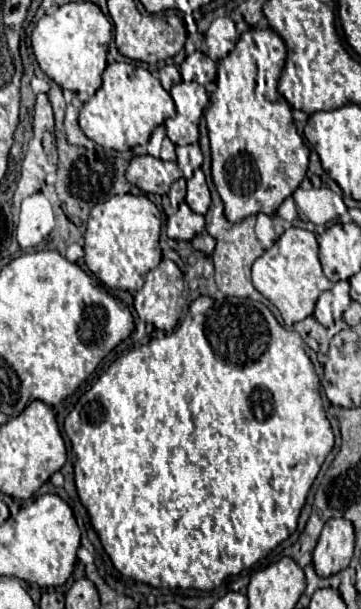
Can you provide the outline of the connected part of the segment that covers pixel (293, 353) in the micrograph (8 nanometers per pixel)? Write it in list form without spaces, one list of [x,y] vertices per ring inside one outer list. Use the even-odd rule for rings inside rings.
[[[199,296],[189,306],[185,320],[175,328],[173,334],[167,334],[165,338],[151,338],[147,344],[141,344],[139,348],[133,348],[125,356],[117,358],[99,376],[93,388],[79,398],[65,420],[65,432],[73,444],[73,452],[77,454],[75,484],[105,552],[121,574],[153,588],[213,590],[227,576],[239,574],[257,560],[265,558],[275,546],[287,540],[291,532],[295,532],[307,492],[333,448],[333,430],[323,410],[319,378],[301,344],[301,334],[285,330],[275,320],[271,310],[261,302],[251,298],[215,300]]]

